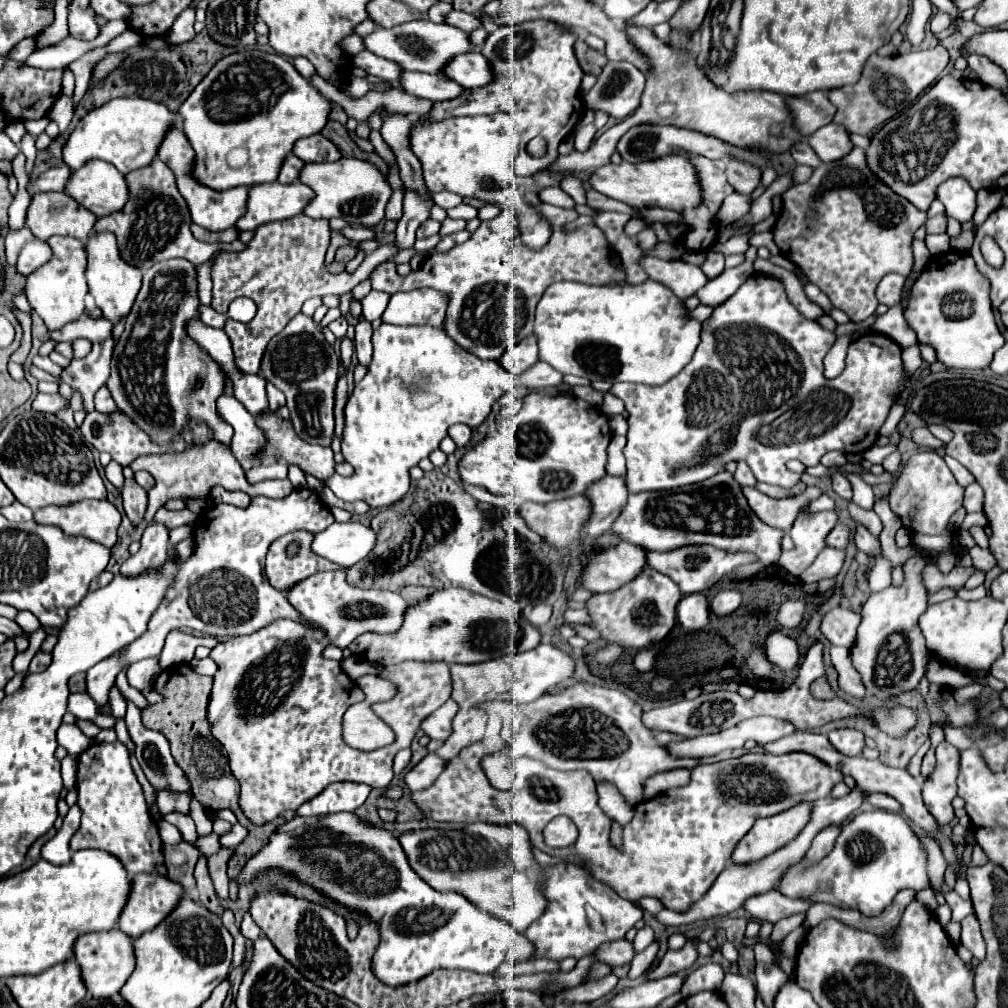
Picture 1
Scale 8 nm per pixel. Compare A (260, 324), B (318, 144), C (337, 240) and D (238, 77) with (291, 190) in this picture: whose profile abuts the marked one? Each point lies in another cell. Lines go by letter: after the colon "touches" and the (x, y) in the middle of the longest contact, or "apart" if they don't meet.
A: touches (278, 220)
B: apart
C: apart
D: touches (262, 183)

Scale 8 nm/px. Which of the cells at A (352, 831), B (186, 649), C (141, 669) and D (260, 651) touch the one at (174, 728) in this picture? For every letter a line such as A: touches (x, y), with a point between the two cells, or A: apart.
A: touches (244, 864)
B: touches (174, 664)
C: touches (155, 677)
D: touches (225, 752)

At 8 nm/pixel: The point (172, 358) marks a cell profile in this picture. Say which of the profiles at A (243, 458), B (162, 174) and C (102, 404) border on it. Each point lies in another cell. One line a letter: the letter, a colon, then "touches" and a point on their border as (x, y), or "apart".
A: touches (232, 429)
B: touches (170, 258)
C: touches (111, 396)

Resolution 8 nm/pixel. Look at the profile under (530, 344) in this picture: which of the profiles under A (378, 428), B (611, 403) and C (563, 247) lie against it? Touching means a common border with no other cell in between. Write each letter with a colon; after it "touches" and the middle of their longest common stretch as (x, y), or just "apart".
A: touches (506, 368)
B: apart
C: touches (507, 348)

